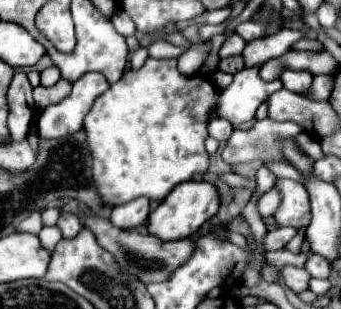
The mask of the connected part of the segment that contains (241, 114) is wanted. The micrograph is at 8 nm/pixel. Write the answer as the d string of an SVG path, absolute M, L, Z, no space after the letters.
M148 58L142 68L126 70L118 82L110 84L110 88L98 96L84 118L84 132L92 156L92 182L100 200L106 206L120 206L140 196L146 196L150 202L160 202L176 184L192 180L196 174L206 174L208 154L204 152L204 140L208 138L210 116L226 118L230 124L254 120L256 108L266 100L266 96L280 88L282 82L264 82L258 76L258 66L238 70L232 84L222 90L218 90L204 74L182 74L176 66L176 58Z

